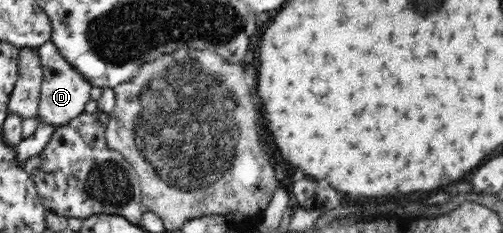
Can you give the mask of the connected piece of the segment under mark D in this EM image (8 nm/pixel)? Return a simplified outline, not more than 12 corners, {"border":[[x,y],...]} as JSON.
{"border":[[51,41],[43,69],[37,126],[66,125],[84,112],[91,83]]}

